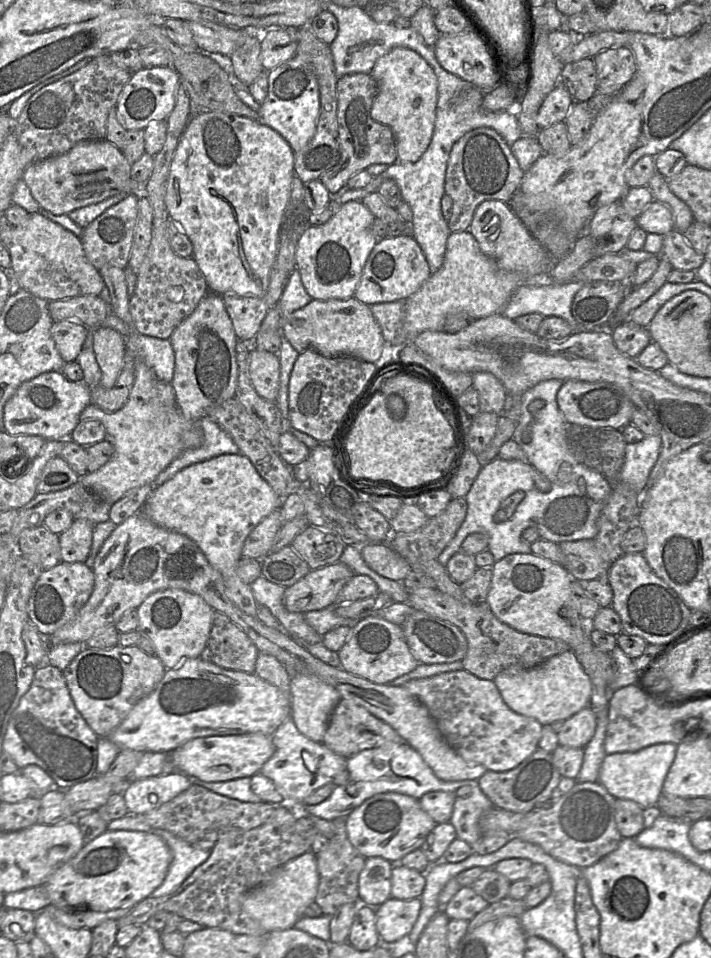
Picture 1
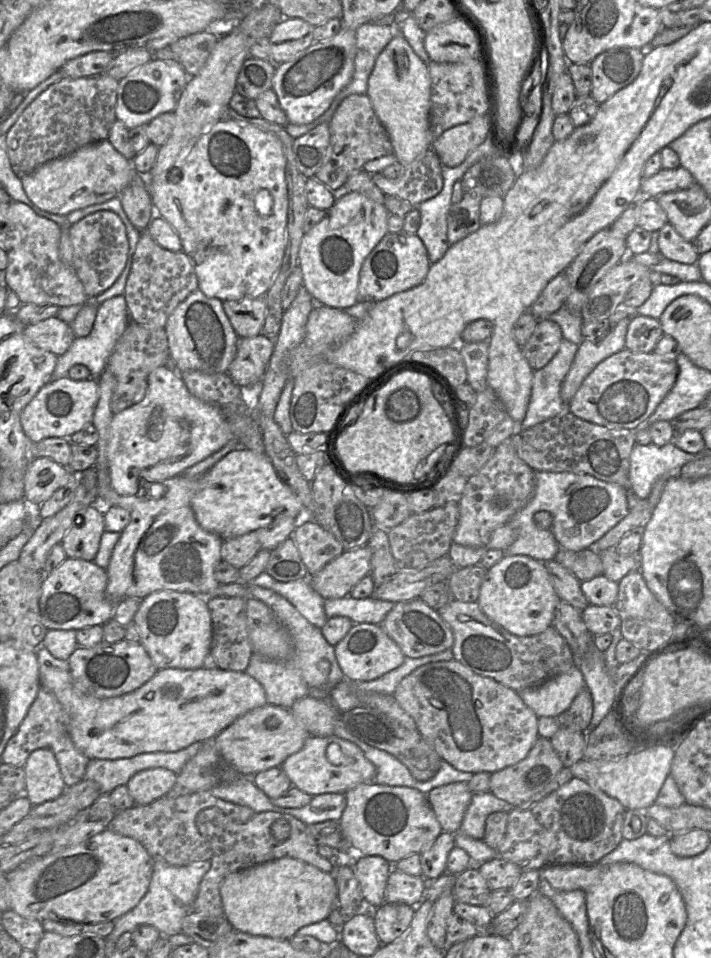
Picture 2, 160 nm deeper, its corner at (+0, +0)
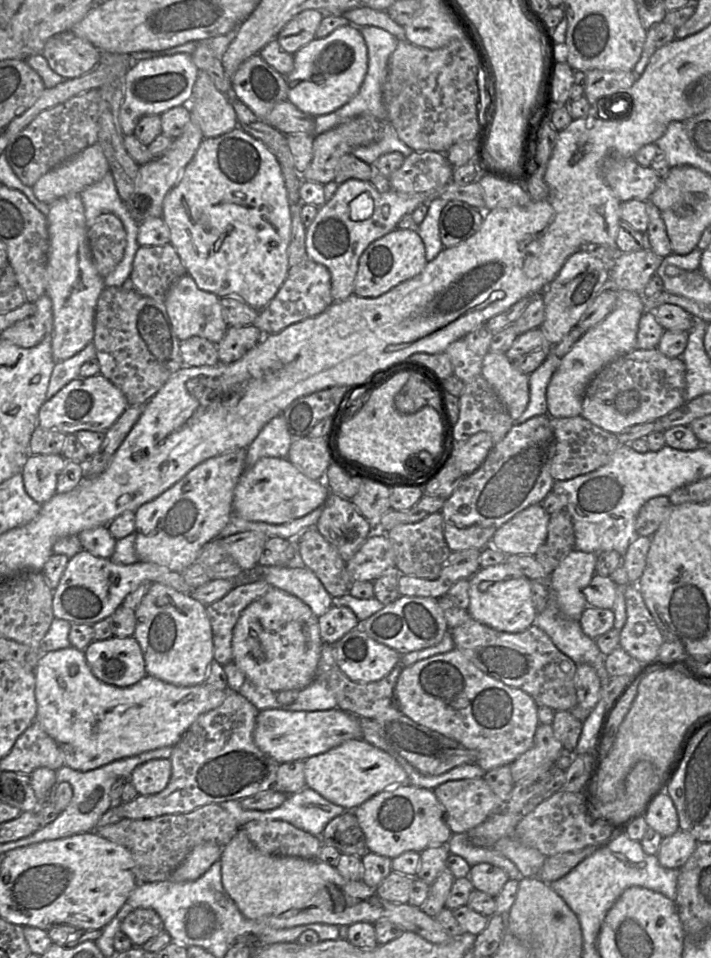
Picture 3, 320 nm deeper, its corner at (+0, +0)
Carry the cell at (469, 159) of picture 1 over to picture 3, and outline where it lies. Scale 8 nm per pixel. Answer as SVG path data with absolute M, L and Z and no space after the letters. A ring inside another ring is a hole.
M449 201L439 221L440 237L444 248L451 248L471 237L481 226L484 210L466 202Z

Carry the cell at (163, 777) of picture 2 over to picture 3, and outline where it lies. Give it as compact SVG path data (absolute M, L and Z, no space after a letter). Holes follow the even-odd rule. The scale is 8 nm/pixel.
M150 759L136 766L129 778L138 795L154 795L166 788L172 774L169 759Z

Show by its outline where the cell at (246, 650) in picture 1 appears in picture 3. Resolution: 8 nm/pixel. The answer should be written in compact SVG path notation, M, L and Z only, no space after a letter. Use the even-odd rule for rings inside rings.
M264 579L238 582L223 598L206 606L213 634L213 657L222 666L233 661L233 630L240 614L270 587Z

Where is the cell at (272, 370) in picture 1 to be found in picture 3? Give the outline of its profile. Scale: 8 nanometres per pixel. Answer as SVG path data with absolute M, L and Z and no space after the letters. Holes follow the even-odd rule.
M254 324L229 326L217 344L219 361L227 364L239 360L263 338L263 333Z

